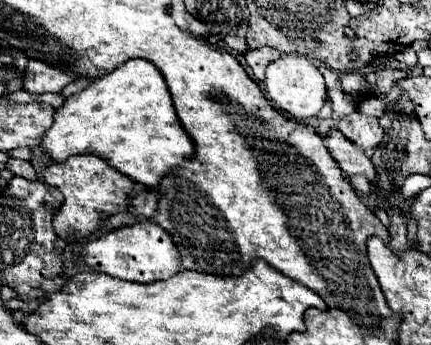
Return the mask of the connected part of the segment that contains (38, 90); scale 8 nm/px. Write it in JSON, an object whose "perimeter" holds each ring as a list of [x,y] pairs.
{"perimeter":[[[31,59],[27,65],[27,75],[25,75],[23,87],[33,95],[59,93],[71,81],[75,81],[75,75],[71,75],[67,69],[49,65],[39,59]]]}

